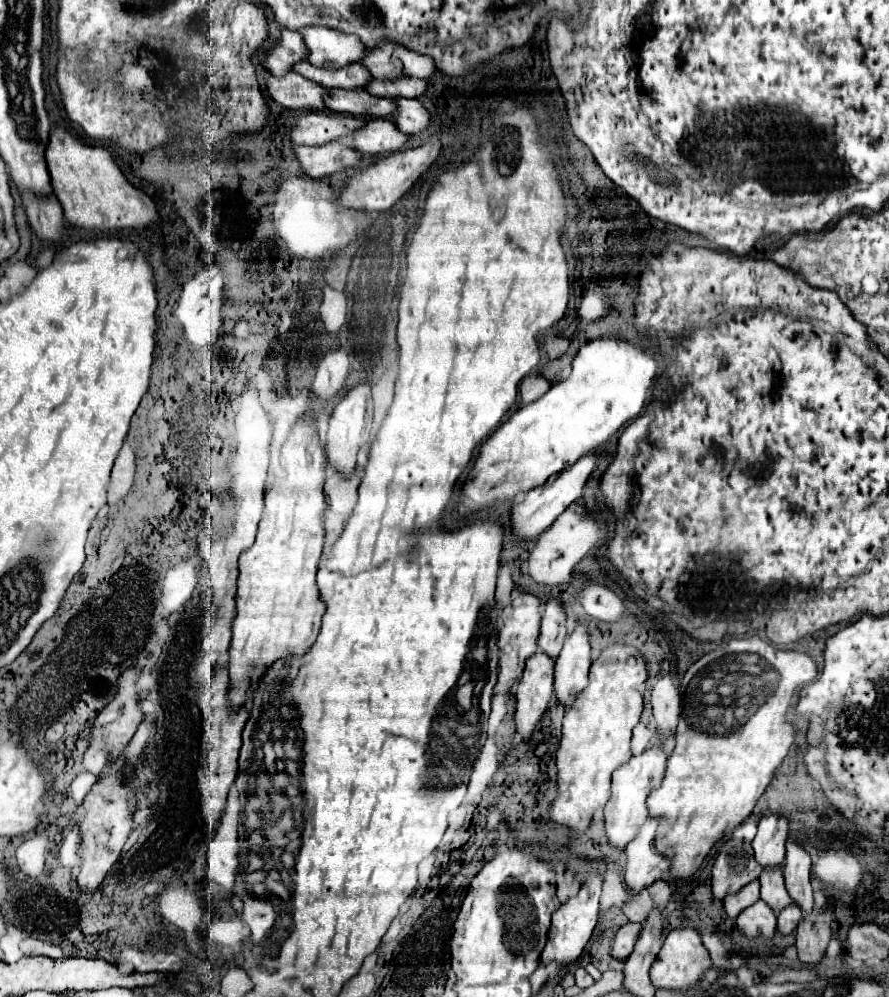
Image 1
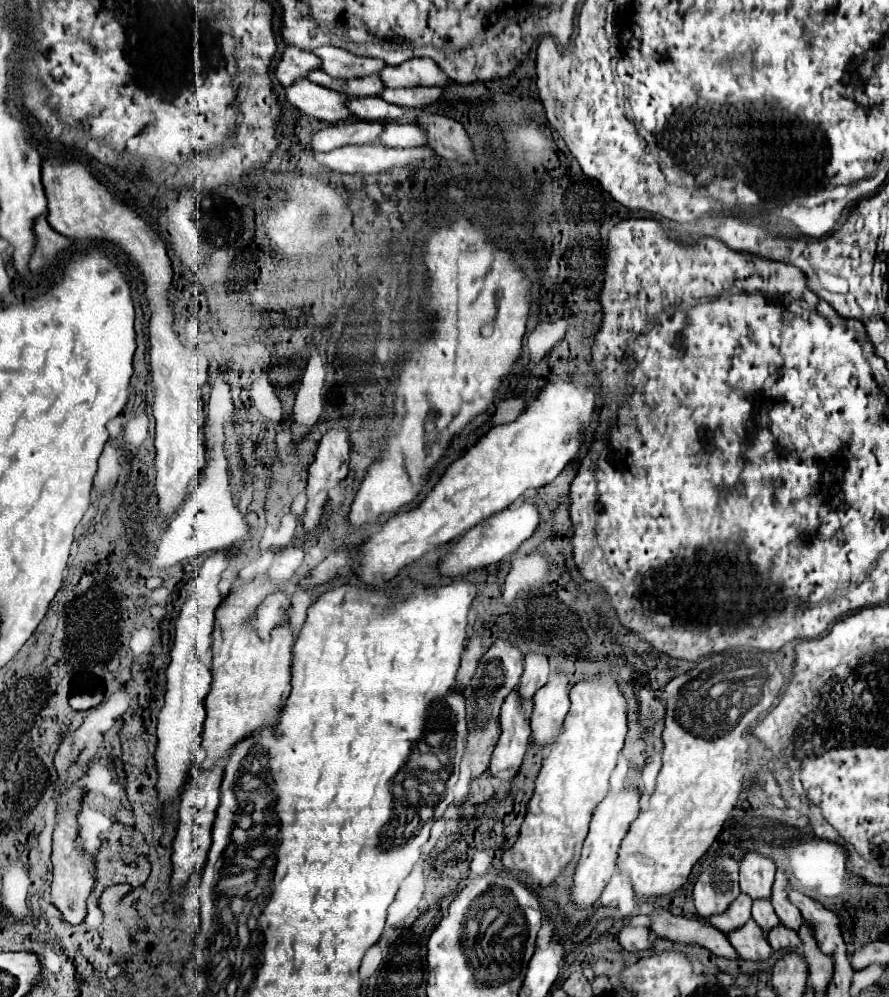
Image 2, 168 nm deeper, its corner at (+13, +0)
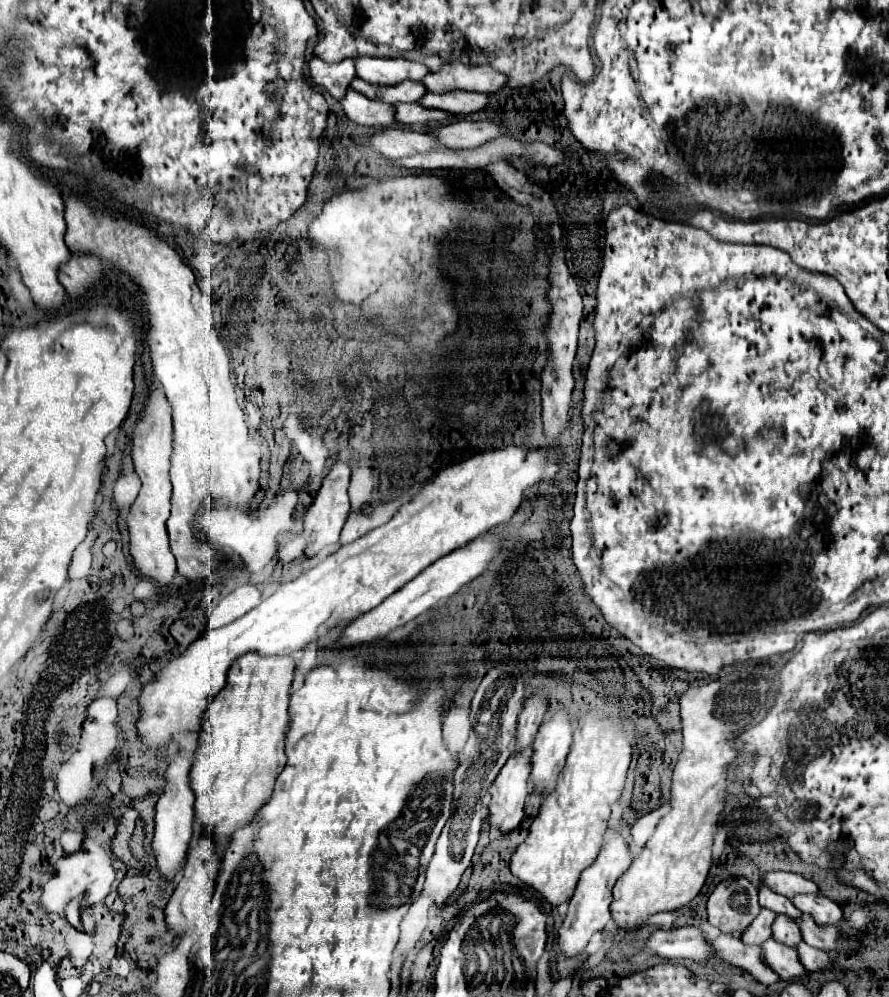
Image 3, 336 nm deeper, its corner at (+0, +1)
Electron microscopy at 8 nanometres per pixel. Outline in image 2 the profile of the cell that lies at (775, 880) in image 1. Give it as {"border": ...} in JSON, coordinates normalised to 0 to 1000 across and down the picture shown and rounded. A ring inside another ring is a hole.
{"border":[[[850,902],[848,908],[846,908],[846,922],[855,928],[855,932],[859,936],[866,936],[875,926],[875,918],[866,906],[866,902]]]}

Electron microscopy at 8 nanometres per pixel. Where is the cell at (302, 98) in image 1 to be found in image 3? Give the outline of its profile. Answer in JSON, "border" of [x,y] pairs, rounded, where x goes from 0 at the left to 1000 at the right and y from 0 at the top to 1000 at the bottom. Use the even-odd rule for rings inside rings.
{"border":[[[393,88],[388,92],[388,98],[381,100],[388,116],[393,120],[397,120],[399,124],[406,126],[442,126],[444,118],[442,118],[442,106],[440,104],[431,104],[424,100],[415,100],[408,94],[399,92],[397,88]]]}

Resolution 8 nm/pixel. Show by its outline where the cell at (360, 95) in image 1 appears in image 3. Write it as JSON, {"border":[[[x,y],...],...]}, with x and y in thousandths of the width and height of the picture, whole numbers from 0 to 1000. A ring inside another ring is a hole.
{"border":[[[447,102],[447,104],[442,104],[442,108],[444,108],[444,120],[449,124],[483,124],[483,122],[496,122],[496,120],[507,116],[498,110],[478,108],[474,104]]]}

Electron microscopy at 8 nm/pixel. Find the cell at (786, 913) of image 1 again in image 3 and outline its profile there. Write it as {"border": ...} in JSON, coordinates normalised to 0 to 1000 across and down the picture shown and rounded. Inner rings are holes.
{"border":[[[903,943],[897,945],[897,957],[899,957],[899,963],[901,967],[906,969],[908,975],[924,975],[926,971],[933,969],[933,959],[930,955],[921,953],[921,951],[915,951],[910,947],[906,947]]]}

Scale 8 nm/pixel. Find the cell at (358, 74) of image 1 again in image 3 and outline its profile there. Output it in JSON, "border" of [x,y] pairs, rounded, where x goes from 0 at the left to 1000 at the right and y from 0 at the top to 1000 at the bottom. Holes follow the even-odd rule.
{"border":[[[399,78],[395,82],[397,90],[406,92],[408,96],[417,98],[417,100],[426,100],[426,102],[469,102],[480,90],[474,82],[451,82],[447,86],[420,86],[415,82],[408,82],[406,78]]]}

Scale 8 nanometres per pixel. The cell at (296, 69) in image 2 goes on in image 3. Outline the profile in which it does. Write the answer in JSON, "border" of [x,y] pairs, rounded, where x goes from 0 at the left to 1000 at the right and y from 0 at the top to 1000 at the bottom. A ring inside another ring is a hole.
{"border":[[[350,58],[345,66],[348,66],[350,82],[368,90],[379,100],[386,98],[393,82],[399,78],[399,66],[397,66],[397,60],[393,58],[377,64],[370,64],[361,58]]]}

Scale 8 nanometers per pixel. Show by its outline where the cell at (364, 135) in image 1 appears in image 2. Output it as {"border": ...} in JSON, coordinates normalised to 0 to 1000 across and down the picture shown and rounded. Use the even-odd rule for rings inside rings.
{"border":[[[436,123],[427,141],[436,147],[475,147],[479,145],[479,131],[468,125]]]}

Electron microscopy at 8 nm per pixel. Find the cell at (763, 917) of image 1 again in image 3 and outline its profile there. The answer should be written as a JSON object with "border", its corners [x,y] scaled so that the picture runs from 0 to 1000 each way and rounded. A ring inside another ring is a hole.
{"border":[[[865,941],[856,947],[858,961],[881,983],[899,983],[908,979],[908,973],[897,963],[897,953],[892,949],[883,949],[872,941]]]}

